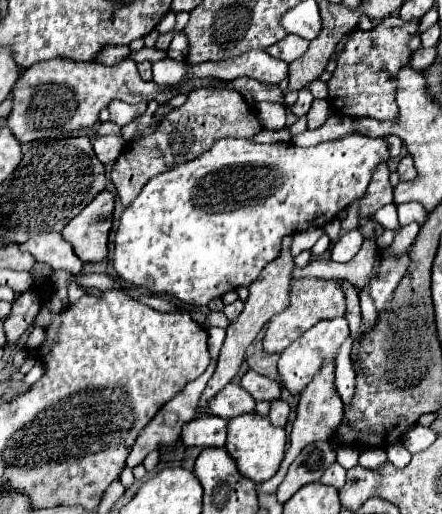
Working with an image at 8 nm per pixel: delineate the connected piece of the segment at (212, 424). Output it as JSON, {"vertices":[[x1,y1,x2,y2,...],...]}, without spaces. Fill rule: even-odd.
{"vertices":[[200,415,182,427,182,441,198,447,224,447,226,419,214,415]]}

